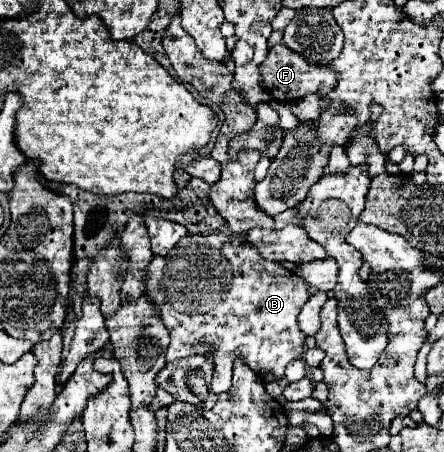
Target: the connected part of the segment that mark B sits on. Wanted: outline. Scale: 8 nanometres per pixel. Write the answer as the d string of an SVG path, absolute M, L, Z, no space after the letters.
M223 232L207 236L187 234L165 258L153 256L147 268L147 276L149 278L145 282L145 294L161 310L161 318L171 334L167 362L181 360L191 354L211 352L215 356L211 392L223 394L225 390L231 388L231 370L237 358L243 358L243 362L257 374L273 372L277 380L283 378L285 366L291 360L301 358L305 334L297 324L297 316L303 304L309 300L307 292L309 284L301 276L281 268L279 262L269 262L261 258L259 250L247 242L245 234L243 236L227 236Z

